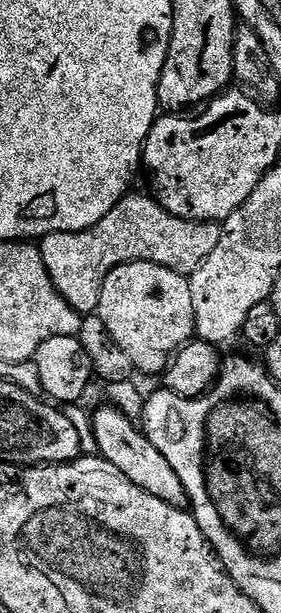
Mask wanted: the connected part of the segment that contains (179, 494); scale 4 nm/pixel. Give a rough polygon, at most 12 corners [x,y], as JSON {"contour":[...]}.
{"contour":[[118,407],[95,413],[102,457],[178,509],[187,492],[169,459]]}

